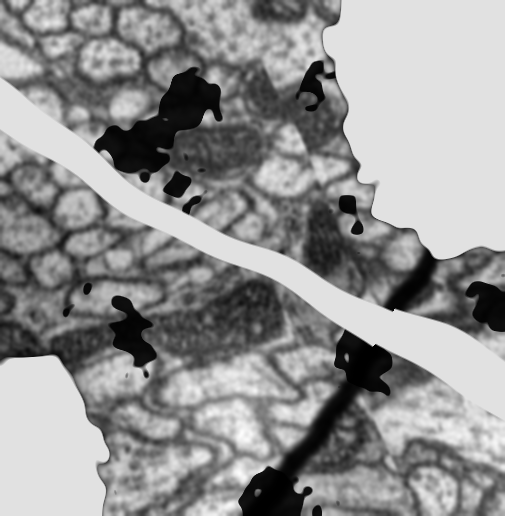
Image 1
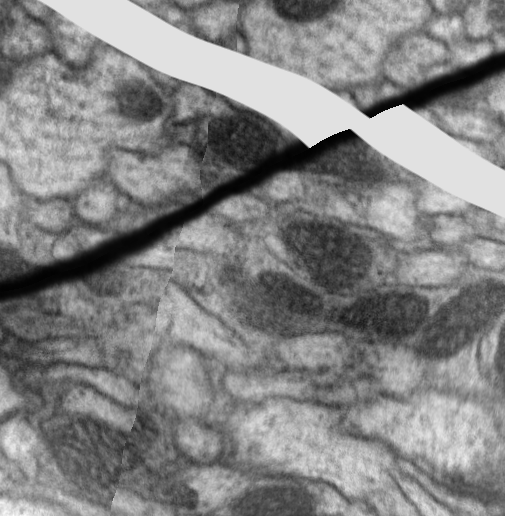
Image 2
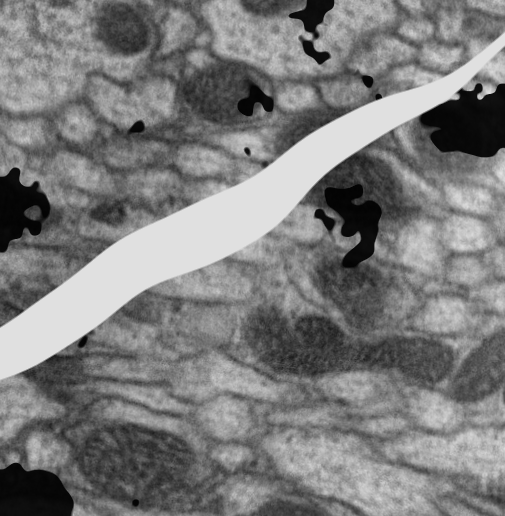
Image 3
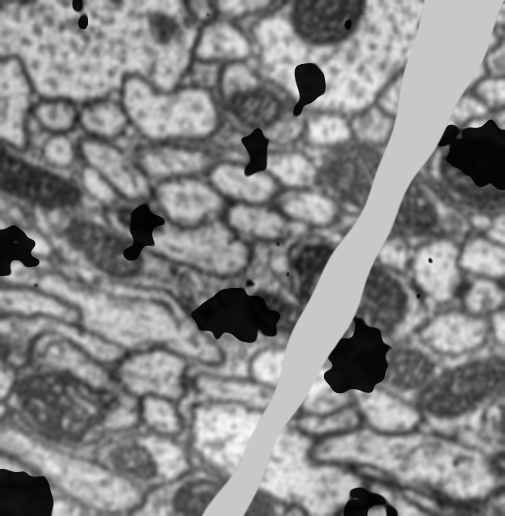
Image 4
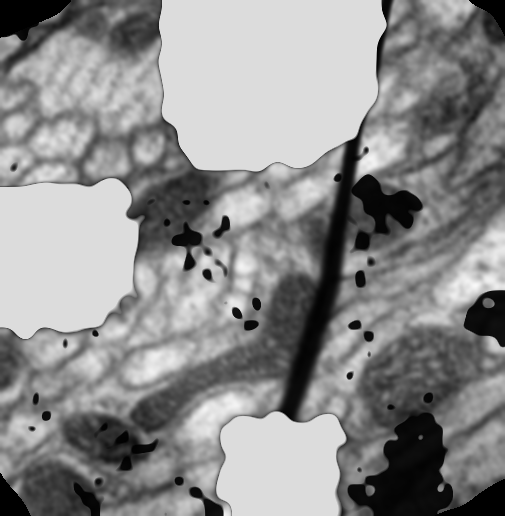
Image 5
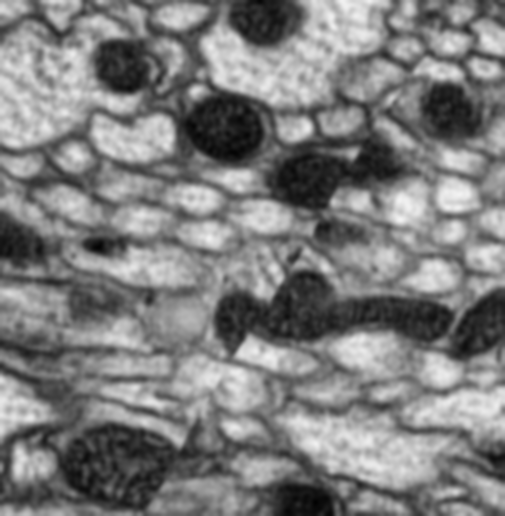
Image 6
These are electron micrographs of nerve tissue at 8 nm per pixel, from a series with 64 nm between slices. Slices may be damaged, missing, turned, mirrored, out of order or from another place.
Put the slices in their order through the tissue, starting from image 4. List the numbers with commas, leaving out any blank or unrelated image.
4, 2, 3, 6, 5, 1

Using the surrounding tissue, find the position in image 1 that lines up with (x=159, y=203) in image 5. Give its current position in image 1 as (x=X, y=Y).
(x=199, y=138)

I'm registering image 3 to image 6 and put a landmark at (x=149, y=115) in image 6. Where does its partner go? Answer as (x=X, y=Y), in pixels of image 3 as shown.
(x=145, y=78)

